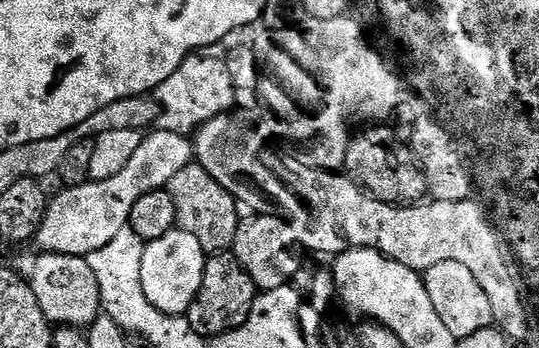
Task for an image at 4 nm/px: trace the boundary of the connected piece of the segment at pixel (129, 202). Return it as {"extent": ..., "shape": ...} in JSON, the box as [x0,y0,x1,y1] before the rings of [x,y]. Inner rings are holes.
{"extent":[36,129,194,256],"shape":[[[154,129],[142,137],[139,149],[120,172],[111,176],[111,180],[90,180],[81,186],[62,189],[62,194],[46,205],[45,215],[37,229],[36,249],[50,254],[88,256],[111,244],[111,240],[128,227],[131,208],[135,208],[139,196],[152,190],[166,189],[171,176],[194,161],[192,143],[181,134],[184,133],[176,129]]]}

